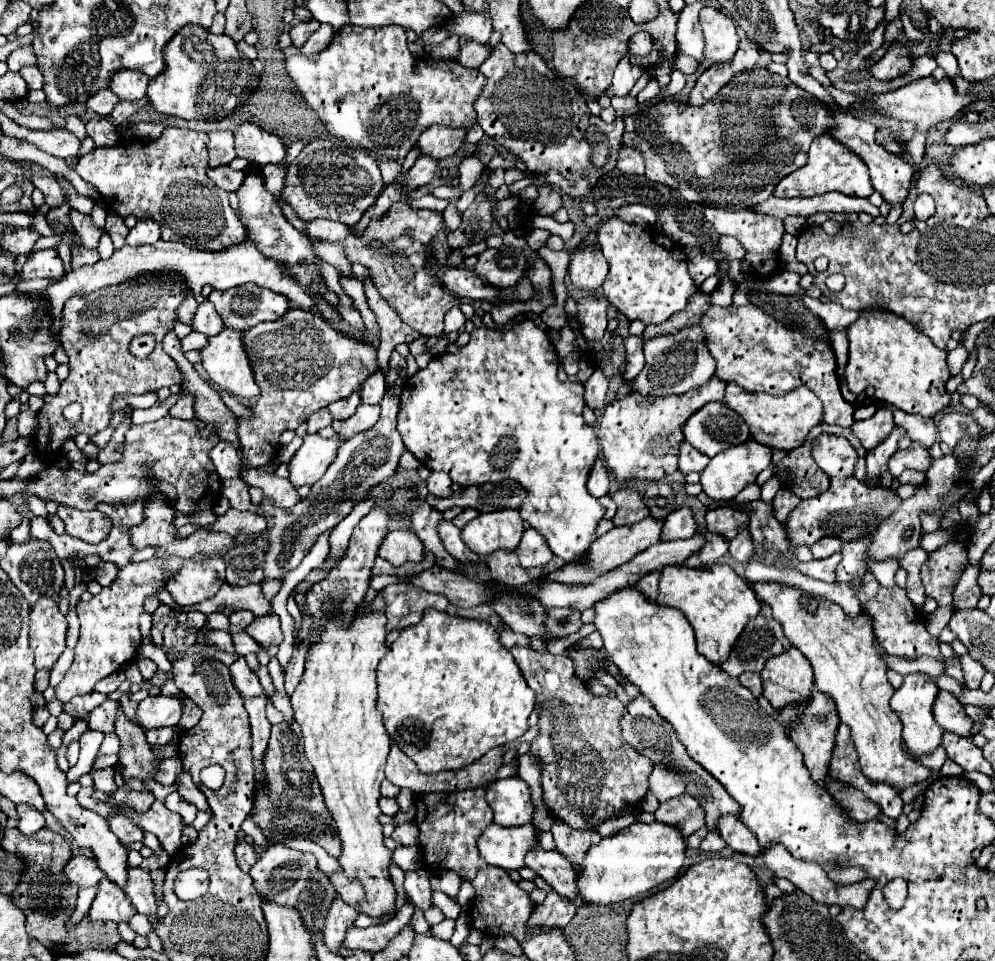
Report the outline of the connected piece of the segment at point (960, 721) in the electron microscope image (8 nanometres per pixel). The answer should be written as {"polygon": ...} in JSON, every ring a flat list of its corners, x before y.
{"polygon":[[938,691,934,701,934,719,944,731,970,737,972,719,964,713,962,703,950,691]]}

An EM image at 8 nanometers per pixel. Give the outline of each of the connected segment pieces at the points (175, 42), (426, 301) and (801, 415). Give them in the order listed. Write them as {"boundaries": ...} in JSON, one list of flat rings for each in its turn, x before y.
{"boundaries":[[[186,25,164,49,166,71,148,85,150,103,158,113,180,119,220,121,238,111,258,87,264,65,236,51,236,43,226,35,214,35,198,25]],[[316,219,306,223,306,235,314,241,330,241,330,243,344,243,344,253,348,261,362,263,370,269,372,273,372,283,380,291,380,295,388,301,392,309,400,315,402,323,410,325,414,331,420,335,444,335,444,315,448,313,450,307,456,305,456,299,452,299,444,287,424,269,424,259,430,255,430,247,422,245,414,239,400,237,398,241,386,245,386,247,374,247,374,245,364,245,358,237,350,233,350,227,342,227,340,223,326,221,326,219]],[[736,383,726,385,724,403,734,409,750,427,752,439,770,445,774,449,796,449,804,443,808,431,822,423,822,403,816,395,812,395,806,387,798,387,792,393,786,393,782,397,774,397,768,393,748,393]]]}

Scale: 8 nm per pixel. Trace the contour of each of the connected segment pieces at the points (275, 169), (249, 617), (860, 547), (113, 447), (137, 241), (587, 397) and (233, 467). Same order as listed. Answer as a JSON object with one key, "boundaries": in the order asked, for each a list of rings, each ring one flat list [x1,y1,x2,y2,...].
{"boundaries":[[[286,161,278,163,278,165,268,165,262,169,264,177,266,177,266,189,276,195,282,187,284,187,284,177,286,177,286,167,284,167]],[[234,611,230,615,230,633,240,633,244,631,252,621,254,621,254,613,252,611]],[[870,537,844,543,842,545,842,561,836,569,836,579,838,583,850,583,864,567,864,551,870,545]],[[126,405,122,411,124,411,124,419,122,419,122,423,120,423,118,429,114,431,112,439,108,441,108,445,98,453,98,459,100,459,102,465,106,465,106,463,114,463,114,461,118,461,118,459,122,457,122,443,124,443,124,435,126,435,126,429,128,429,128,423,130,423,130,415,132,415,134,407]],[[138,221,134,229,130,229,126,237,126,245,152,245,160,239,160,225,156,221]],[[596,369,592,373,592,377,584,383,586,393,584,393,584,401,592,407,592,409,602,409,604,401,606,401,606,391,608,391,608,379,604,377,604,373,600,373,600,369]],[[218,441,218,445,210,451,210,459,212,459,220,479,234,479,240,475,240,469,242,469,240,455,226,441]]]}

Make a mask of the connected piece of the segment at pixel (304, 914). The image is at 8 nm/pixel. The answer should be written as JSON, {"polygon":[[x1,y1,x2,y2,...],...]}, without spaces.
{"polygon":[[320,869,312,871,306,889,300,893,300,901,296,903,296,911,300,913,304,927,312,937,312,945,316,943,316,935,324,931,324,921,334,897,336,891,328,875]]}

